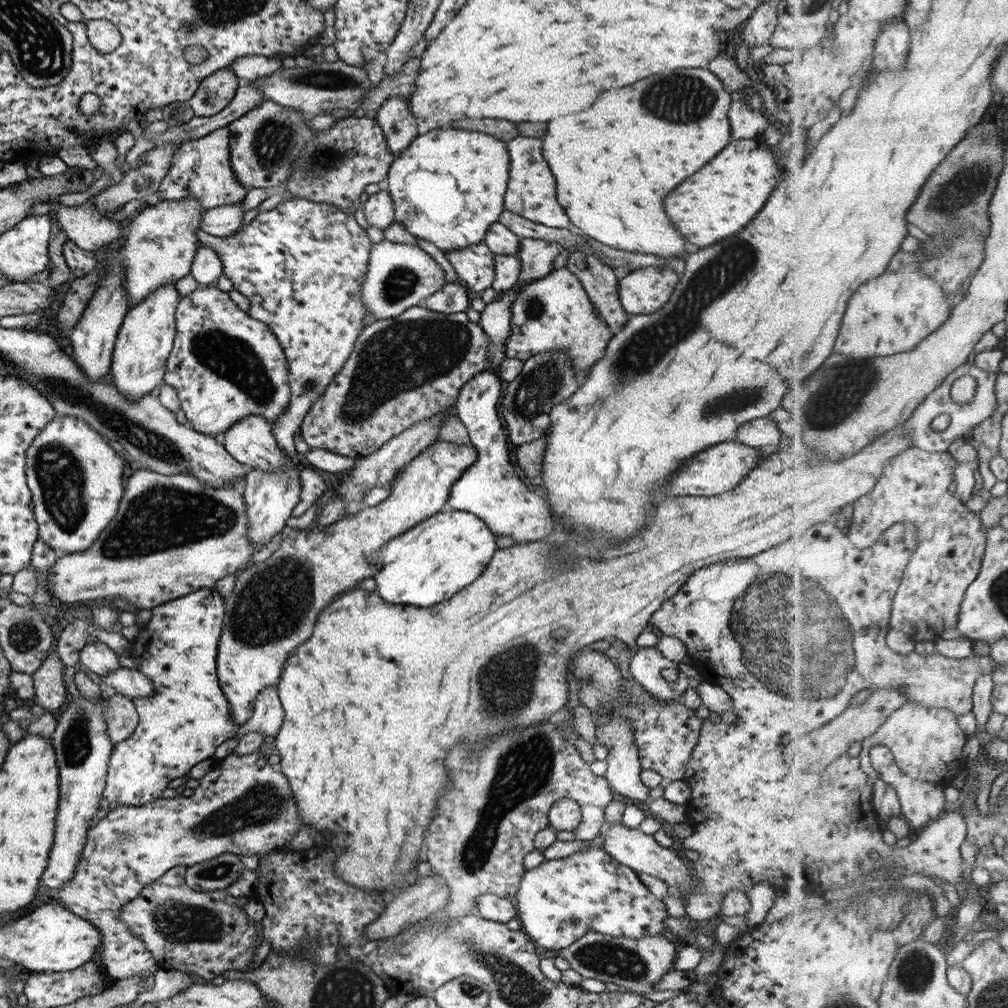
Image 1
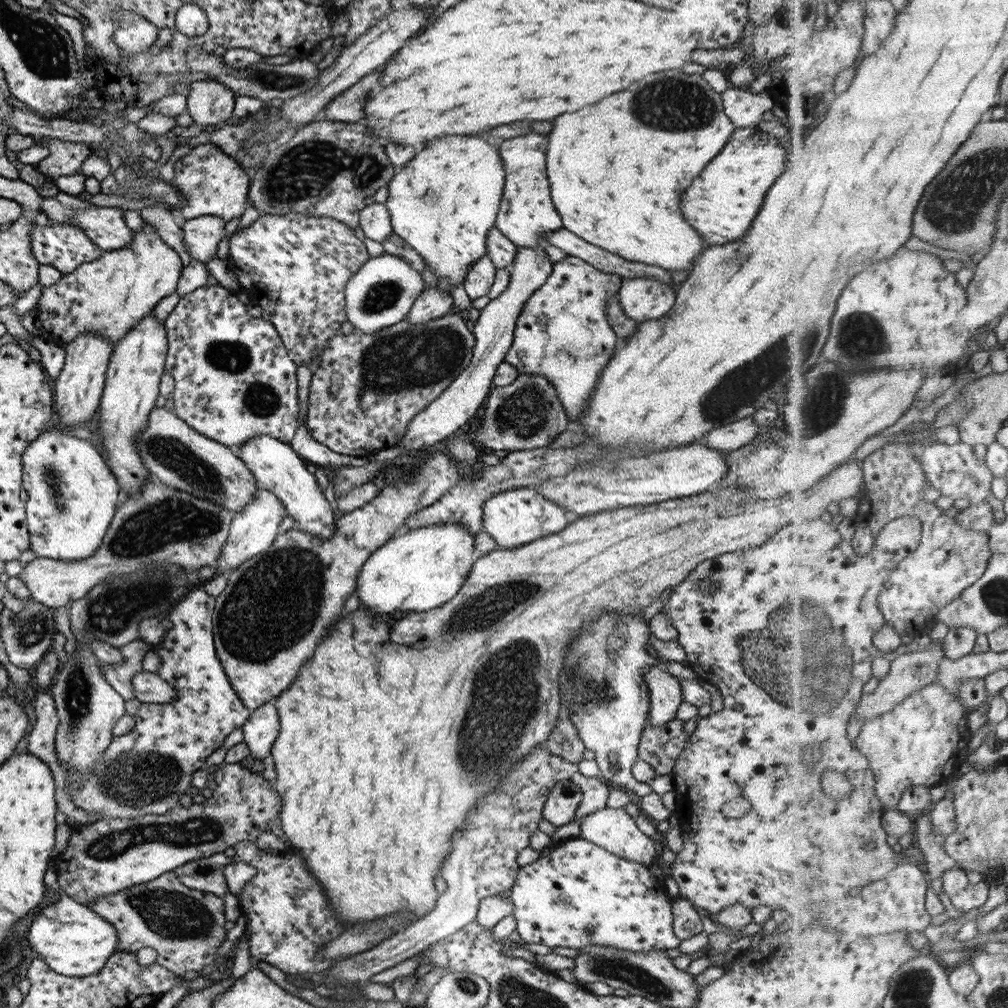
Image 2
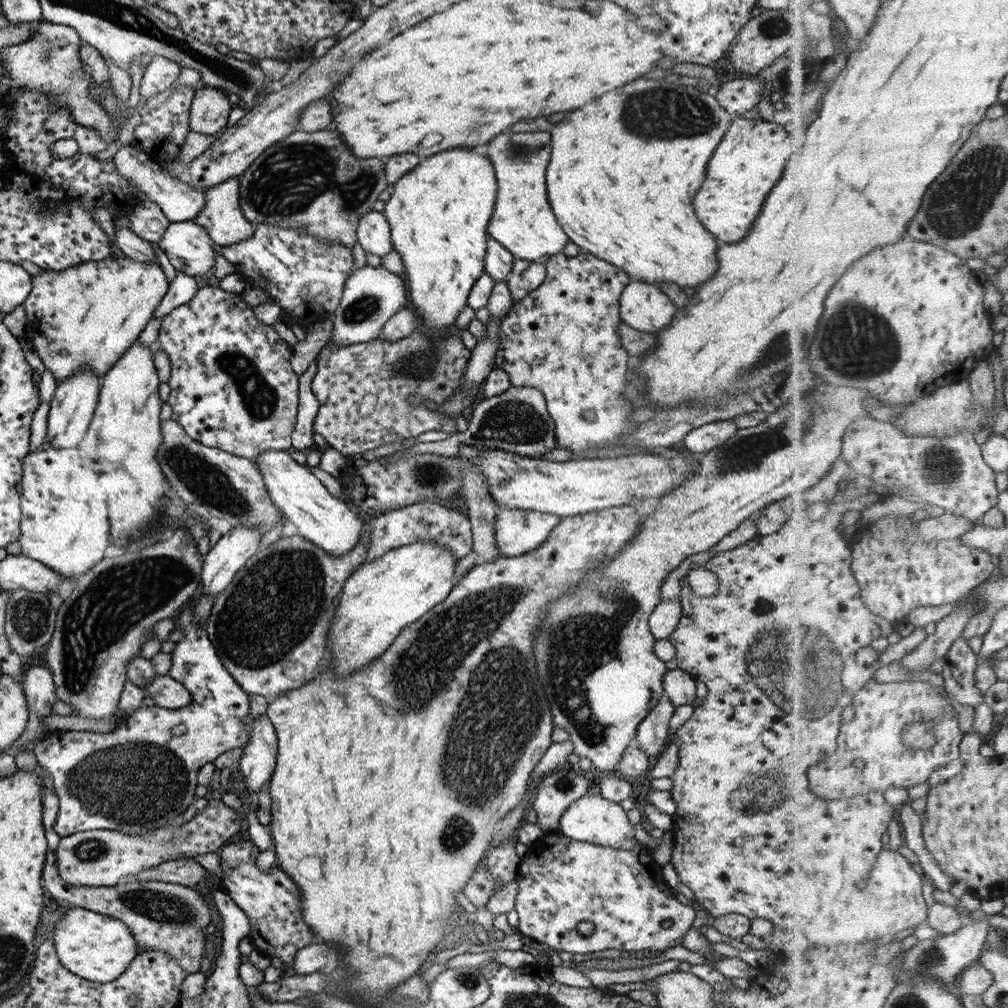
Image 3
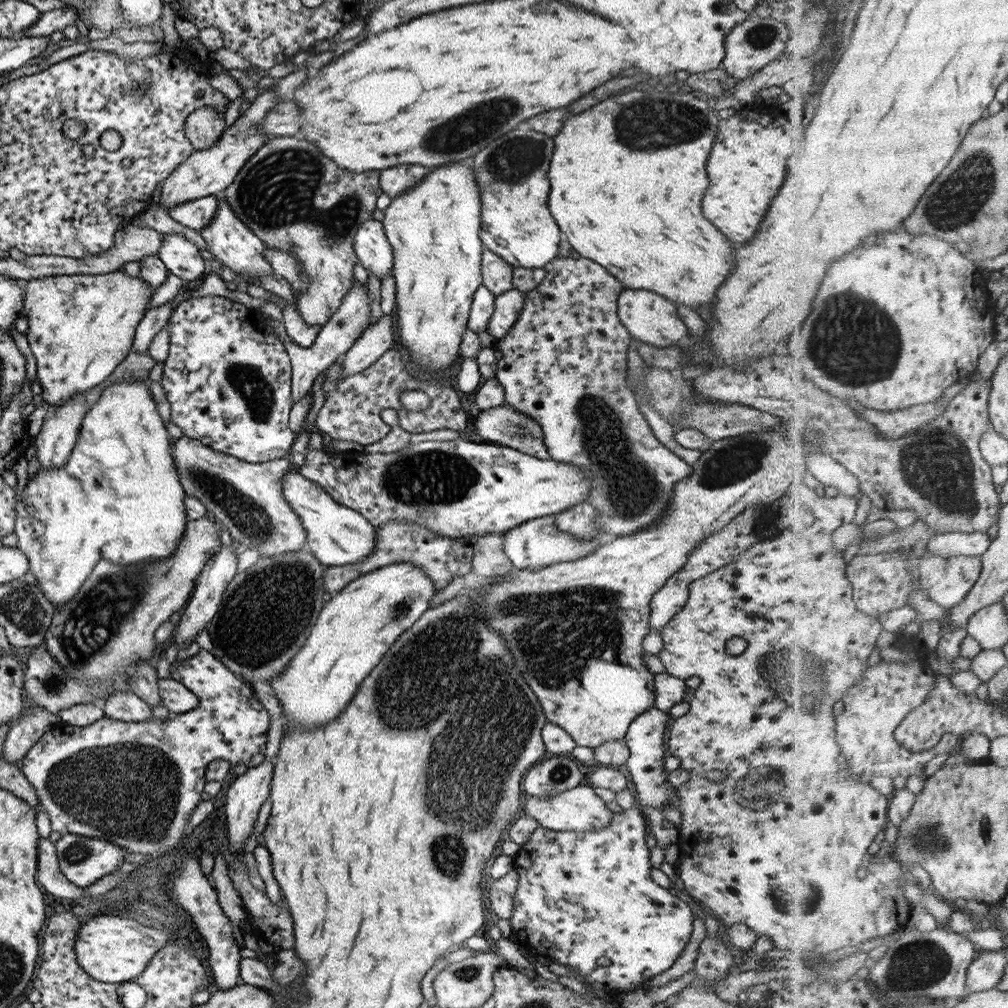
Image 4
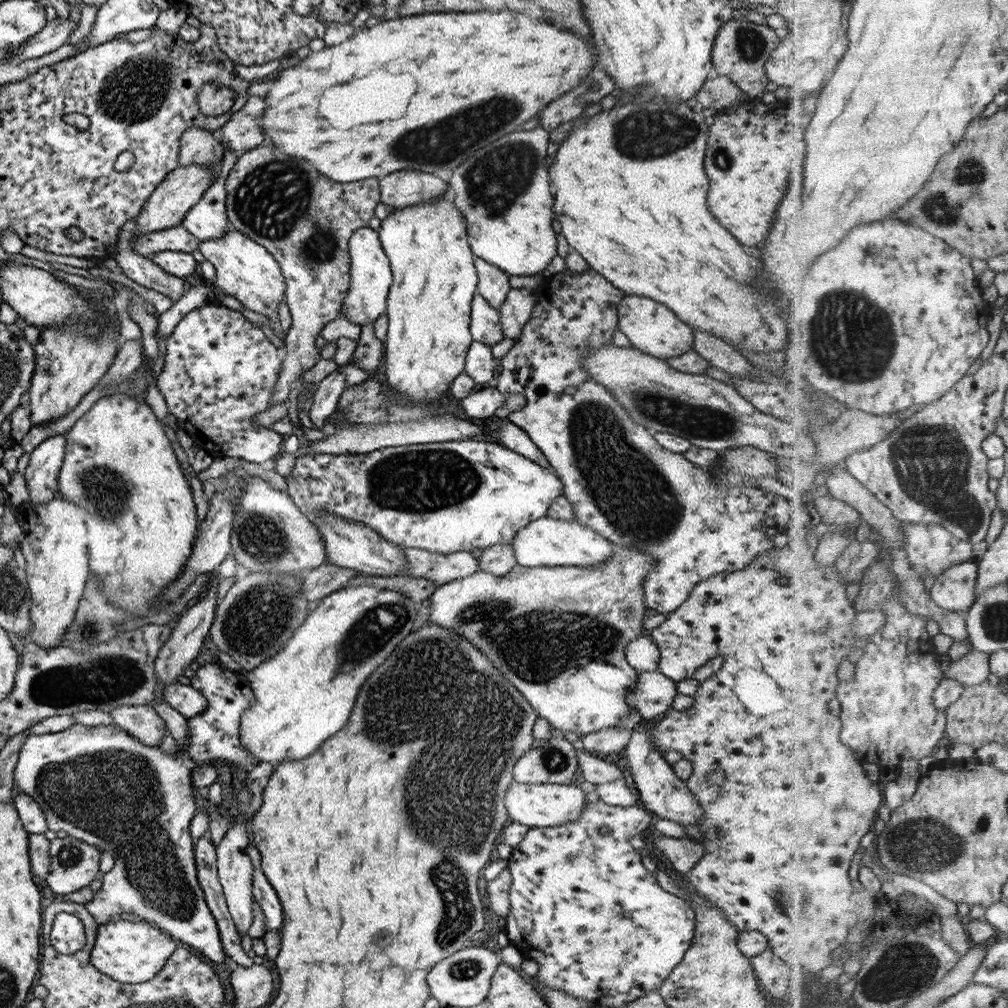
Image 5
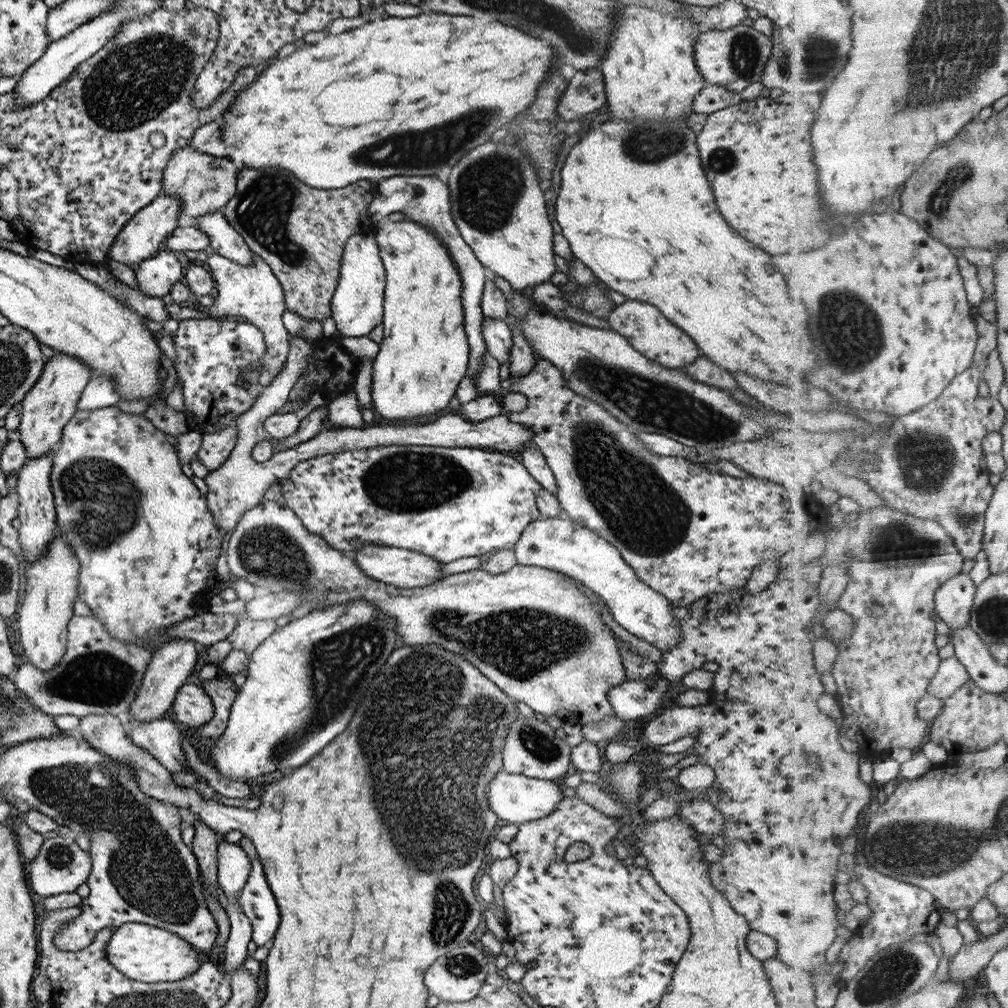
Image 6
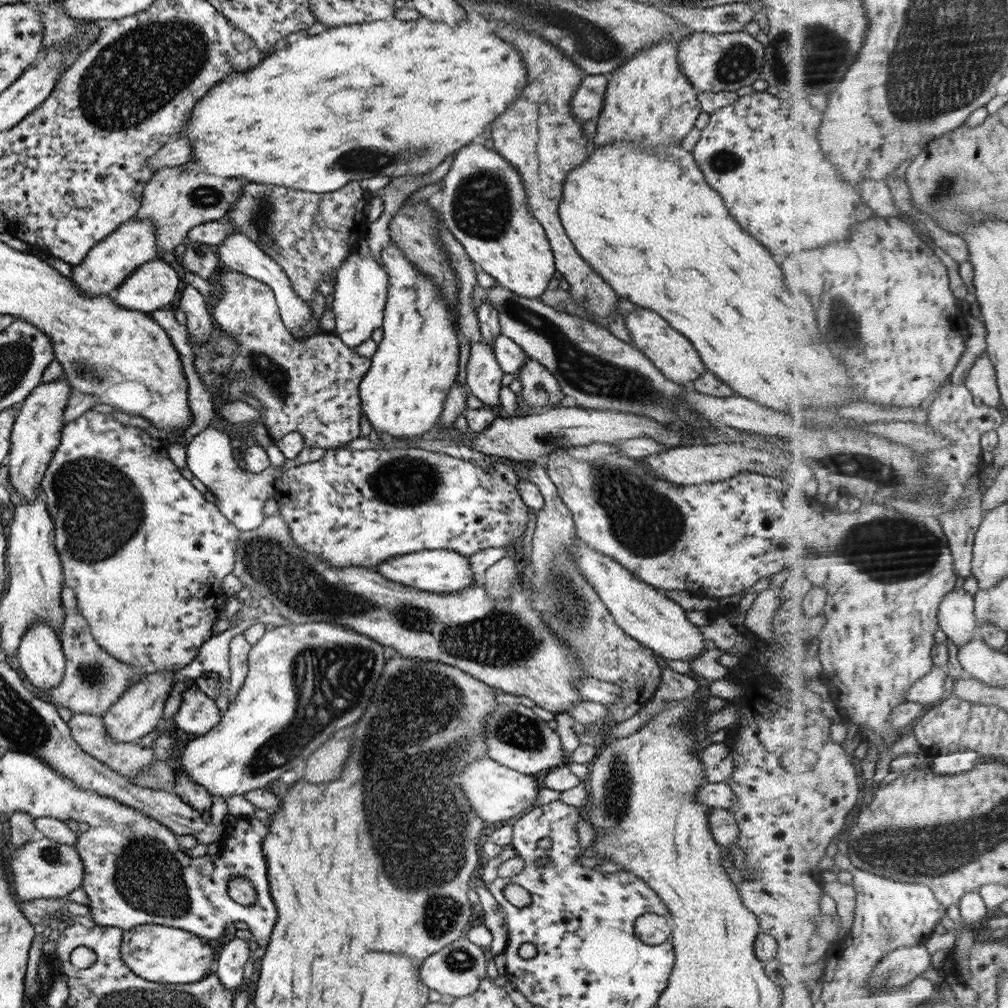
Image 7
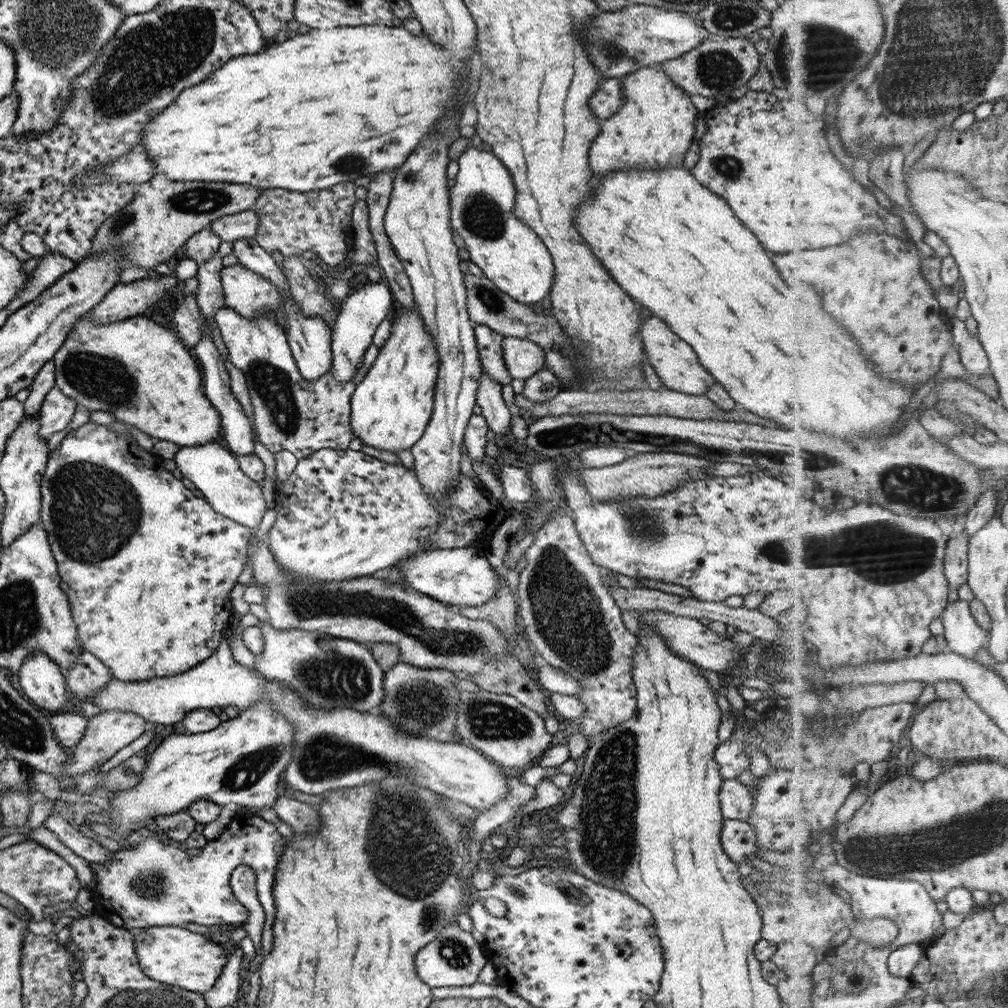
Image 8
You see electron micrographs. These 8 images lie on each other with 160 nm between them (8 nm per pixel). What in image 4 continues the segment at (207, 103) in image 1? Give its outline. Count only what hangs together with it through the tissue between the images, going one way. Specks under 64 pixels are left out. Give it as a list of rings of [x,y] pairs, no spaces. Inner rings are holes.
[[[203,106],[191,112],[184,124],[184,135],[194,151],[211,148],[225,127],[224,116],[211,106]]]

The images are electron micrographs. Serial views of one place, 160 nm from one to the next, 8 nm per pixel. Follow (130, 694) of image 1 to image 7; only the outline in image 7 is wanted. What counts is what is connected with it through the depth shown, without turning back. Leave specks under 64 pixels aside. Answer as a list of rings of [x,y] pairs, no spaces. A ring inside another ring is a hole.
[[[185,689],[177,712],[173,715],[176,728],[189,734],[202,735],[220,721],[220,713],[212,698],[199,689]]]

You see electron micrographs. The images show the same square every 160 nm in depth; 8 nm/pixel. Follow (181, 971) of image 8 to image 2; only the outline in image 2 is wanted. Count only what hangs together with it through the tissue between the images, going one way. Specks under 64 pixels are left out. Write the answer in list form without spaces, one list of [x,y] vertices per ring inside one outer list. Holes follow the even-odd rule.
[[[67,823],[55,825],[54,846],[49,853],[51,858],[46,866],[47,871],[43,874],[44,887],[55,892],[55,896],[59,896],[59,900],[51,906],[43,908],[37,914],[35,920],[31,922],[24,940],[53,972],[63,976],[80,977],[97,974],[105,964],[105,960],[118,949],[116,948],[117,937],[114,934],[114,928],[106,920],[103,920],[103,917],[97,916],[89,907],[71,900],[67,894],[63,894],[62,888],[57,886],[54,859],[58,858],[65,850],[71,834],[70,830],[71,825]]]

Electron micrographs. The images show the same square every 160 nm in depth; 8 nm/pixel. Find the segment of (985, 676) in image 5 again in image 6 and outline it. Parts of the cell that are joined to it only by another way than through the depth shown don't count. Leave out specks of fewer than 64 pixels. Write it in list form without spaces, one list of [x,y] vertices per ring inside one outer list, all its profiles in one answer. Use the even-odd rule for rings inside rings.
[[[958,658],[945,659],[940,664],[936,677],[931,681],[928,694],[940,696],[941,700],[946,700],[971,679],[971,673]]]

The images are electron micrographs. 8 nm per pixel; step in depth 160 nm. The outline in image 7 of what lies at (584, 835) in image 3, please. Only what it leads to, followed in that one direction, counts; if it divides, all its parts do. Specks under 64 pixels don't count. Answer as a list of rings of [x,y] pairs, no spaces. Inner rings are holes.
[[[488,756],[474,758],[458,774],[460,789],[467,797],[475,814],[488,825],[510,823],[514,818],[526,813],[527,806],[533,804],[539,788],[539,782],[532,775],[524,775],[497,764]]]

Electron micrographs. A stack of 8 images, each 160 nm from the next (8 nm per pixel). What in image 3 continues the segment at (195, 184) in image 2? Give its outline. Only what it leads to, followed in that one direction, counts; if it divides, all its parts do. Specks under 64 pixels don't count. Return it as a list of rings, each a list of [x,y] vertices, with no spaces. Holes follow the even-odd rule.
[[[232,176],[214,187],[201,190],[203,208],[192,222],[205,228],[215,246],[224,247],[247,240],[254,231],[239,208],[238,179]]]

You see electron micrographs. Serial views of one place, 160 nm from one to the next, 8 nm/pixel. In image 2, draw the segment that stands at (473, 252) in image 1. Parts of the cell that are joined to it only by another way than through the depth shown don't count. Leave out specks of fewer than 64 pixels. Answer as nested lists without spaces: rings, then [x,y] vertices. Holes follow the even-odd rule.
[[[486,254],[477,259],[462,276],[462,287],[466,295],[474,300],[487,294],[493,284],[495,271],[496,268]]]

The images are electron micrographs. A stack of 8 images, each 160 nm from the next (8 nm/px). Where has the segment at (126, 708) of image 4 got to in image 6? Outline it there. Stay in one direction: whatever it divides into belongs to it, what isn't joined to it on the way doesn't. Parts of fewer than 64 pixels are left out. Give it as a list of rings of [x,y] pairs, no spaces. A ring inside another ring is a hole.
[[[132,716],[122,719],[130,741],[147,752],[169,772],[179,772],[187,766],[180,747],[181,732],[177,723],[162,717],[139,722]]]

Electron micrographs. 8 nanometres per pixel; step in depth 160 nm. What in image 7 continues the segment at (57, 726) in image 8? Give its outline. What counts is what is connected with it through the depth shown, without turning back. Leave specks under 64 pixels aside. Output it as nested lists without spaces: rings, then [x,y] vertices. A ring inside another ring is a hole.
[[[73,713],[66,725],[69,727],[71,738],[83,752],[90,754],[95,760],[102,762],[117,774],[124,776],[128,781],[132,780],[138,772],[145,770],[153,759],[154,754],[151,748],[141,747],[138,742],[116,743],[115,740],[110,739],[104,729],[100,715]]]

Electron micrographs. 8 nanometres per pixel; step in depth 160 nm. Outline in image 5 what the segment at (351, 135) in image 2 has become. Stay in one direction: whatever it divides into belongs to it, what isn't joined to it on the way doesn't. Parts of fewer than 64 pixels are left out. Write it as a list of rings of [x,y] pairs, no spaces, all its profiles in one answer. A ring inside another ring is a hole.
[[[257,146],[239,154],[224,181],[226,218],[230,227],[260,244],[277,261],[284,278],[284,300],[290,312],[291,324],[283,341],[286,355],[281,360],[278,379],[274,384],[270,406],[285,404],[291,384],[296,384],[300,376],[320,359],[314,340],[318,332],[339,315],[342,300],[350,288],[350,260],[348,240],[355,230],[367,226],[372,218],[373,208],[378,203],[379,189],[377,177],[369,177],[353,182],[333,182],[319,176],[305,160],[295,160],[293,156],[283,156],[273,150],[273,146]]]

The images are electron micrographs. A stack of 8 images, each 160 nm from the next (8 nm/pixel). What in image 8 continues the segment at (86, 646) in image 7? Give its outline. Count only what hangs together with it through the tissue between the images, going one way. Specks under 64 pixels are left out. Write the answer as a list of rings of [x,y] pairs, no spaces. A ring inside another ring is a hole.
[[[83,648],[64,674],[64,684],[73,706],[85,703],[92,694],[99,692],[111,679],[112,674],[108,668]]]

